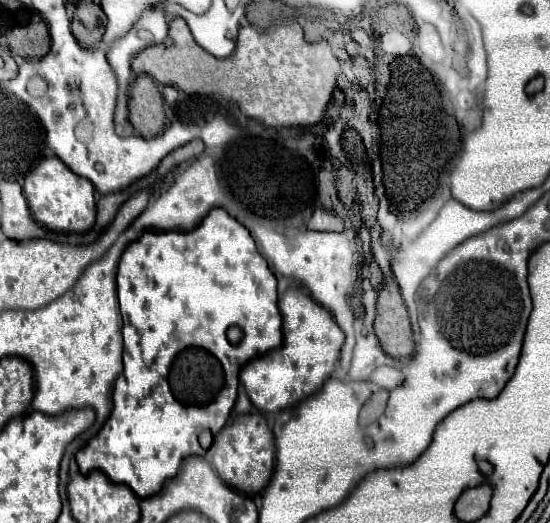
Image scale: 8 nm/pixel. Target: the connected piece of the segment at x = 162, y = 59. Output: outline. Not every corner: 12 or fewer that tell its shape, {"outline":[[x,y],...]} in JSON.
{"outline":[[186,21],[138,53],[186,95],[278,129],[322,121],[340,61],[298,23],[240,27],[216,59]]}

